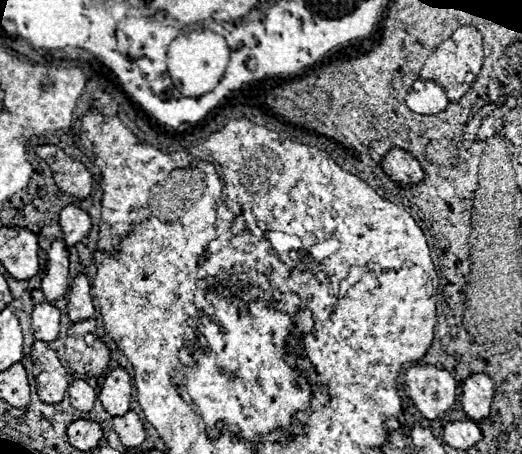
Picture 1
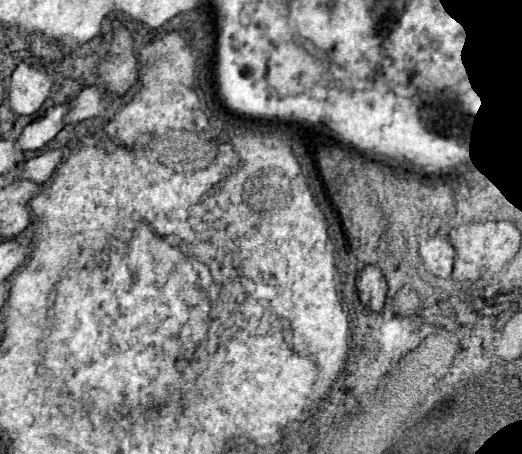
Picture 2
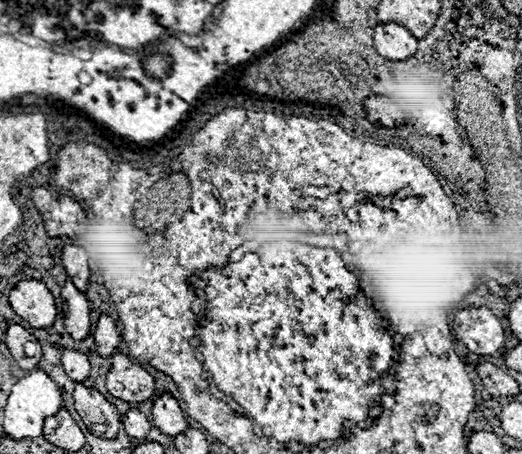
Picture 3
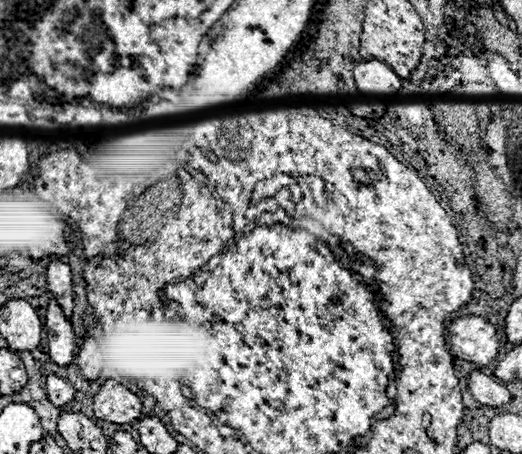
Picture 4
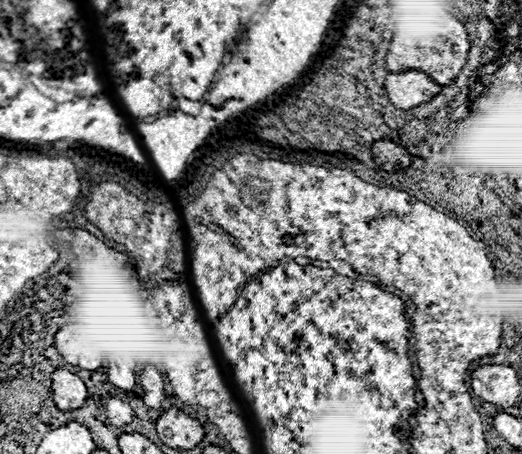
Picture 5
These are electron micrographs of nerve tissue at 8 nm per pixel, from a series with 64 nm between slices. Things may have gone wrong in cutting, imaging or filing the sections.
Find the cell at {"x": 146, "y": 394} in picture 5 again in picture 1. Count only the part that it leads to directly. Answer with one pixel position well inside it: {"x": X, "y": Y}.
{"x": 80, "y": 307}

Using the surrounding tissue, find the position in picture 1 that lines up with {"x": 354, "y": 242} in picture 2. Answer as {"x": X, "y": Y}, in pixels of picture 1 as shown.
{"x": 361, "y": 149}

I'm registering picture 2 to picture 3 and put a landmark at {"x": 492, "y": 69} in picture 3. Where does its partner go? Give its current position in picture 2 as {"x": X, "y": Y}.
{"x": 463, "y": 361}

